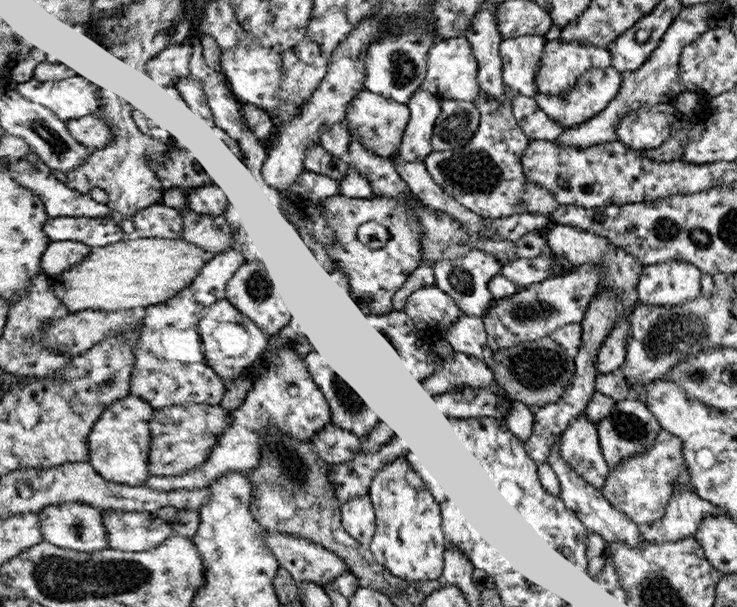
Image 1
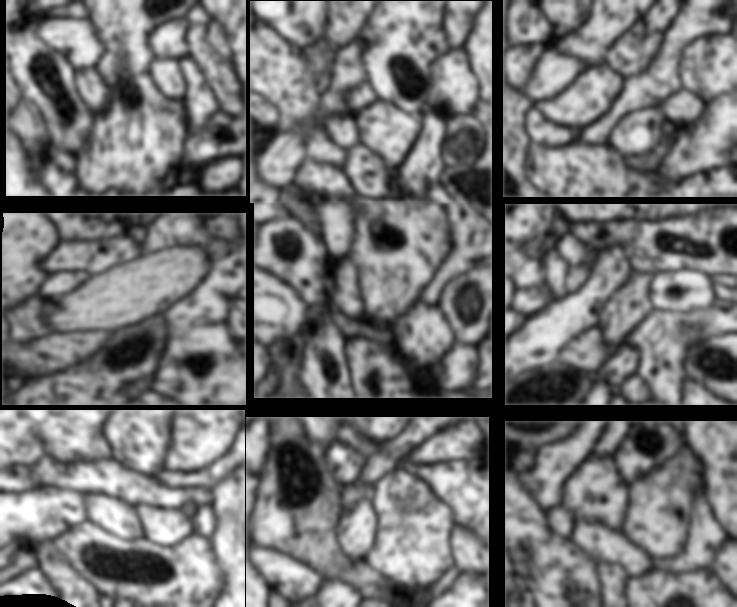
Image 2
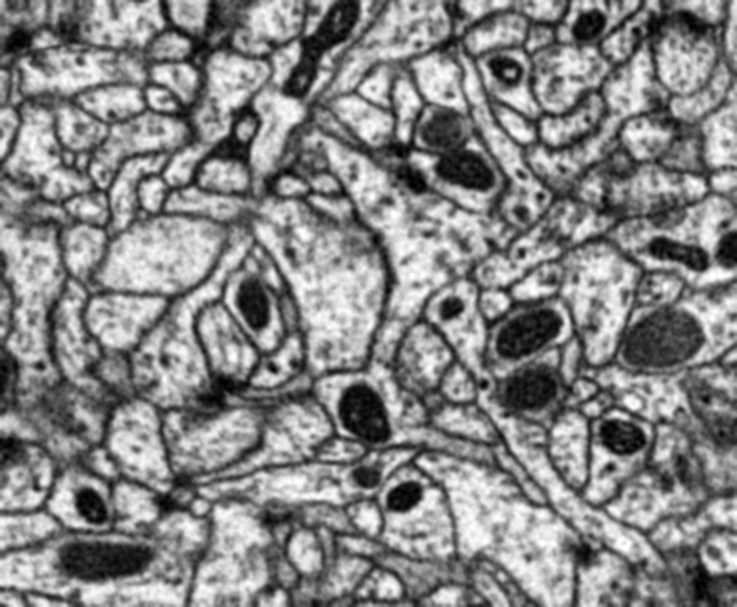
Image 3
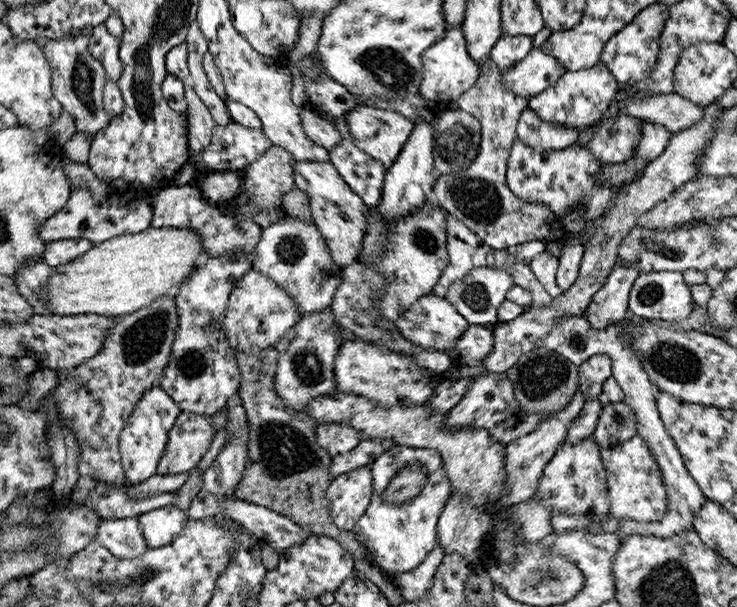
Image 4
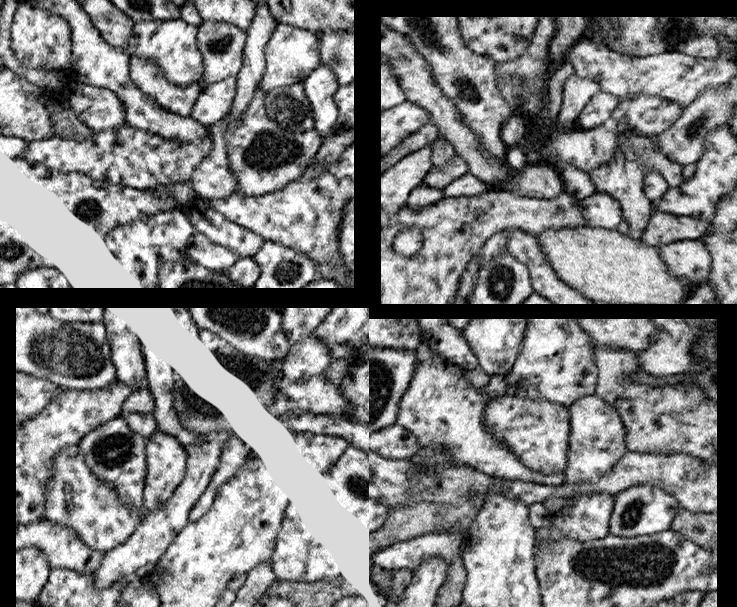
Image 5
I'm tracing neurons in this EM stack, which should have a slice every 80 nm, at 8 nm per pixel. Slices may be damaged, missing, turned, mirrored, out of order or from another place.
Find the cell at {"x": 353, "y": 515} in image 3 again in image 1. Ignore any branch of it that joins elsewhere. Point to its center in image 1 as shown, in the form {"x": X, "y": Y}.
{"x": 359, "y": 519}

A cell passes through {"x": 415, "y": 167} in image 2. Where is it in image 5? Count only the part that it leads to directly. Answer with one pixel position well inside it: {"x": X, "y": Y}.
{"x": 319, "y": 88}

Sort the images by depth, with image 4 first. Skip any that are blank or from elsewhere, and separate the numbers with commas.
4, 2, 1, 5, 3

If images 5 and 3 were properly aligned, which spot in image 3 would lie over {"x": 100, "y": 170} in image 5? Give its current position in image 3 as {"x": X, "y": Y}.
{"x": 648, "y": 205}

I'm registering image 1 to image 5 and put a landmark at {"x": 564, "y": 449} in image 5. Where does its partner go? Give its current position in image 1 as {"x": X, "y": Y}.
{"x": 153, "y": 455}

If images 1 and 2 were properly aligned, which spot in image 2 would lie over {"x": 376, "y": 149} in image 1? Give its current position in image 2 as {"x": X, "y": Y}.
{"x": 384, "y": 153}

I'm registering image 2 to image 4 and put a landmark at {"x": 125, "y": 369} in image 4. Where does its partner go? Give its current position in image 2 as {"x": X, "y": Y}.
{"x": 106, "y": 376}

